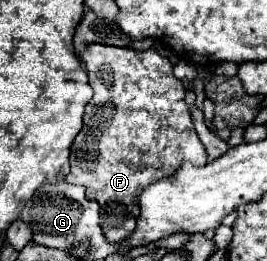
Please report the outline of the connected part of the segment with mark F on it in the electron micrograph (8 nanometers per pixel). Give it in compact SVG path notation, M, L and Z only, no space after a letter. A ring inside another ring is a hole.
M94 43L94 45L88 45L86 51L80 55L80 59L84 61L86 65L86 71L88 71L88 77L90 77L90 85L92 85L92 99L90 103L86 105L86 113L84 113L84 127L82 131L76 135L74 143L72 143L72 153L70 153L70 173L66 175L66 181L68 183L76 183L76 185L84 185L86 187L86 196L88 199L94 199L100 203L100 225L102 225L102 231L106 235L108 241L112 243L120 243L124 241L136 227L136 219L138 219L138 213L140 213L140 207L138 207L138 197L142 193L144 187L164 179L164 177L170 177L172 173L176 173L176 169L182 165L182 161L190 161L194 165L206 165L208 159L206 159L206 149L204 145L200 143L198 135L196 135L196 129L194 129L194 123L192 123L192 117L190 117L190 109L186 107L184 103L184 87L182 83L174 77L172 73L172 63L162 57L156 49L146 49L146 51L136 51L136 49L126 49L126 47L108 47L108 45L100 45L100 43Z

